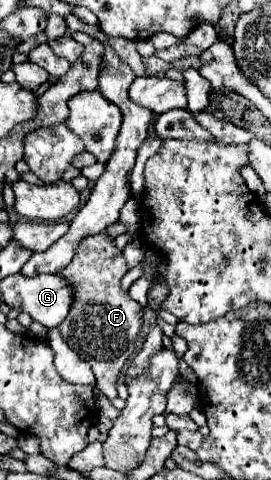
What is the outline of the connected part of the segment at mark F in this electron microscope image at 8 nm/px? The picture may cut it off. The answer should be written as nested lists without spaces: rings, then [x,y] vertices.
[[[103,232],[83,238],[71,264],[59,272],[75,286],[75,304],[67,318],[59,324],[59,330],[67,346],[75,350],[81,360],[91,364],[97,376],[97,388],[109,400],[117,398],[115,380],[127,358],[135,352],[135,340],[141,328],[143,308],[121,290],[121,278],[125,272],[127,266],[123,254]]]

